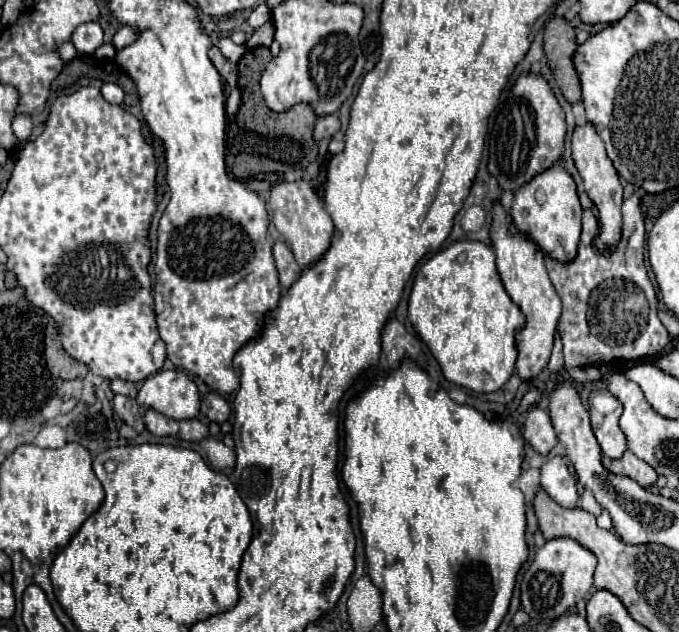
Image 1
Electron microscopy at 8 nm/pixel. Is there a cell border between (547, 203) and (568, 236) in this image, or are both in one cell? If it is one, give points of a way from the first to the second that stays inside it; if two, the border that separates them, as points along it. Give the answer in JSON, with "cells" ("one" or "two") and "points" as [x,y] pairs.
{"cells":"one","points":[[561,214]]}

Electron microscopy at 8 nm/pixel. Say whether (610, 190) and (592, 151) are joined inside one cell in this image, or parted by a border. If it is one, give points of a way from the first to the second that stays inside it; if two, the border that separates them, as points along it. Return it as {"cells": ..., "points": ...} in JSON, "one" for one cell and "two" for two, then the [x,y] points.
{"cells":"one","points":[[597,180]]}

